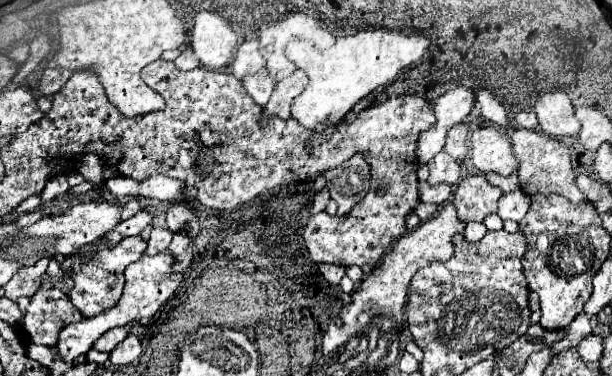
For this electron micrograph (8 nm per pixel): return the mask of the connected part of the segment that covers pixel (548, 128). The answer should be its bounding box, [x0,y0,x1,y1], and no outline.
[535,91,579,137]

